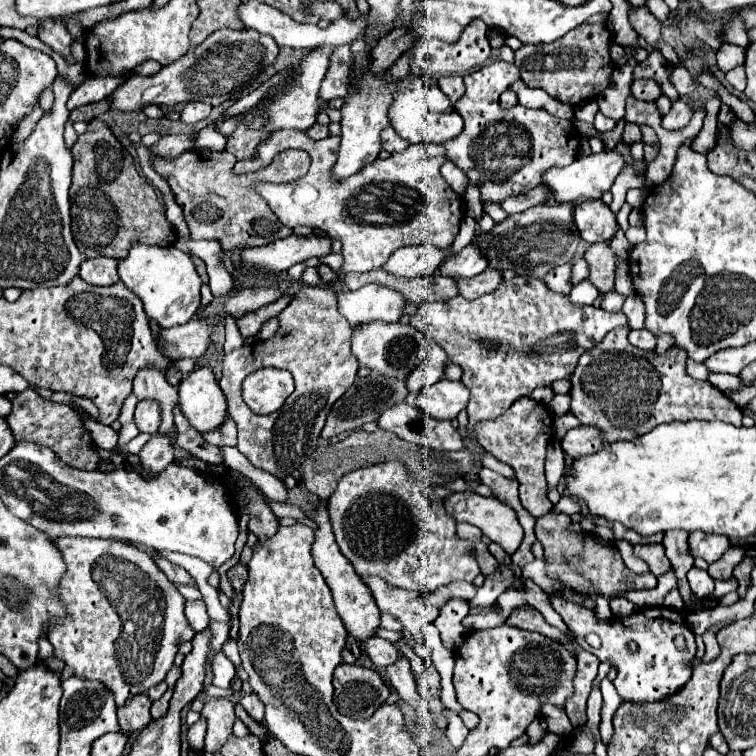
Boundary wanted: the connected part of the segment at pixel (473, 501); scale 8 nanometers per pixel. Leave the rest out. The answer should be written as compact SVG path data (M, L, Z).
M453 492L445 498L445 510L457 520L457 522L469 522L473 526L477 526L489 540L497 542L509 556L513 552L517 552L517 548L521 546L523 540L523 528L517 522L517 514L511 506L499 502L497 498L483 498L477 492Z

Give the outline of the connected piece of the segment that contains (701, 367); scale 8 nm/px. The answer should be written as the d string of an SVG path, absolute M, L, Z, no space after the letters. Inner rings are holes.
M688 357L686 361L686 370L693 376L693 378L697 378L697 380L705 381L708 378L708 373L710 371L707 367L702 363L697 363L695 360Z

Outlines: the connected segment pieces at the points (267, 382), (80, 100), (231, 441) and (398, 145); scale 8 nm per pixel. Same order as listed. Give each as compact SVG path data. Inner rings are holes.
M261 368L243 382L243 400L255 414L277 412L287 396L295 390L290 372L277 368Z
M85 80L83 84L79 84L75 88L75 92L69 96L67 100L67 108L75 110L79 106L91 104L91 102L99 102L105 100L119 84L123 84L125 80Z
M227 416L219 428L215 428L215 430L211 430L211 432L205 432L203 438L205 438L205 442L215 444L215 446L235 446L237 426L235 426L235 422L231 420L231 416Z
M387 128L383 132L383 148L387 152L403 152L403 148L407 148L409 142L403 140L401 136L397 136L397 132L393 132L393 128Z

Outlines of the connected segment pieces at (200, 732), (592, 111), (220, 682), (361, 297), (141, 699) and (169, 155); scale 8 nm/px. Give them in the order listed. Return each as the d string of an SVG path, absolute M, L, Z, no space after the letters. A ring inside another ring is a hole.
M199 720L197 724L193 724L189 728L189 734L187 734L187 740L189 740L189 748L193 752L199 752L203 754L203 738L205 738L205 728L207 728L207 722Z
M585 100L583 104L579 104L579 108L575 108L575 118L581 122L593 124L595 114L597 114L597 102L595 100Z
M217 652L211 662L211 668L213 668L213 684L219 688L229 688L233 676L235 676L233 662L223 652Z
M367 284L355 292L339 292L339 312L349 320L351 326L359 326L371 320L399 322L407 304L407 298L387 286Z
M147 694L135 696L123 708L117 708L121 732L133 734L133 732L145 728L153 720L151 714L149 714L149 708L151 708L151 700L147 698Z
M163 136L163 140L159 140L157 144L151 146L151 154L159 156L159 158L167 158L167 160L175 160L177 156L181 156L183 152L187 152L191 148L191 144L187 144L187 140L183 140L181 136Z

